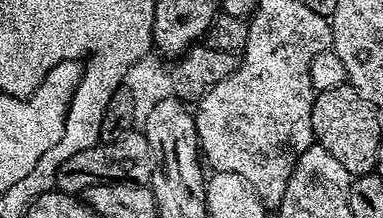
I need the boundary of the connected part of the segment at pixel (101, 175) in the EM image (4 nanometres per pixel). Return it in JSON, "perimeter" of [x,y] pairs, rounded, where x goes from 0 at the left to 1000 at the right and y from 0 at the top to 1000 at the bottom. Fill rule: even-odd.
{"perimeter":[[[342,601],[300,647],[266,647],[219,693],[198,693],[188,729],[167,729],[141,807],[149,881],[214,894],[230,858],[285,830],[332,830],[358,849],[392,849],[413,784],[413,734],[386,656],[379,606]]]}

